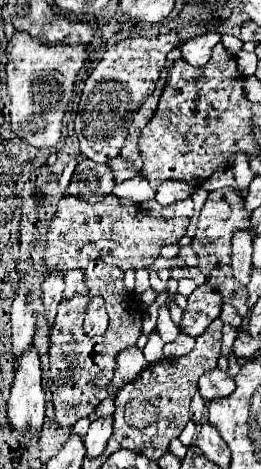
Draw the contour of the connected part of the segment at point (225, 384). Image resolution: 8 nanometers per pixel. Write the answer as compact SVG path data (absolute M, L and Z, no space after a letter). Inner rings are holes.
M219 368L203 374L199 380L199 392L205 402L213 398L225 398L235 390L235 382L227 376L227 372L221 372Z

